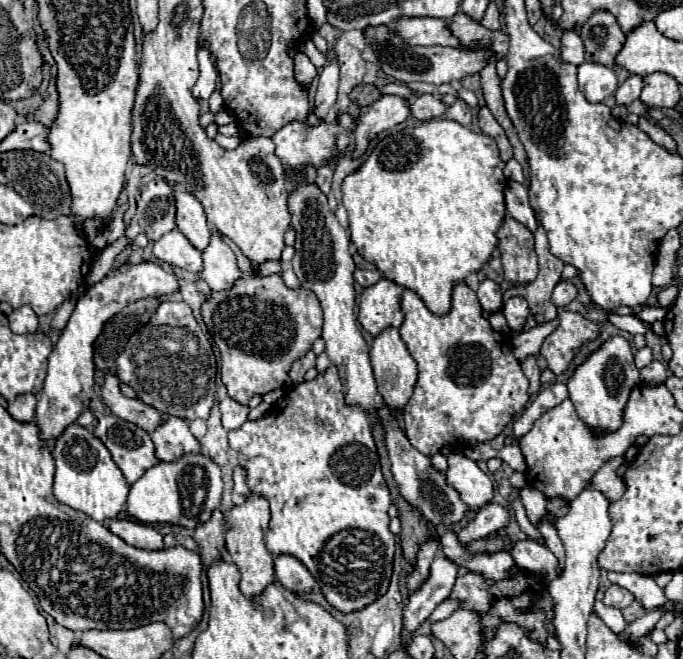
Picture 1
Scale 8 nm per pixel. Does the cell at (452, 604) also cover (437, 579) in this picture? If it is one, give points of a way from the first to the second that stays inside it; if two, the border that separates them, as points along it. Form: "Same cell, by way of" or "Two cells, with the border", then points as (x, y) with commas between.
Two cells, with the border (429, 621), (430, 615), (434, 612), (434, 609), (436, 609), (436, 607), (438, 607), (438, 605), (440, 605), (442, 601), (445, 601), (450, 596)

